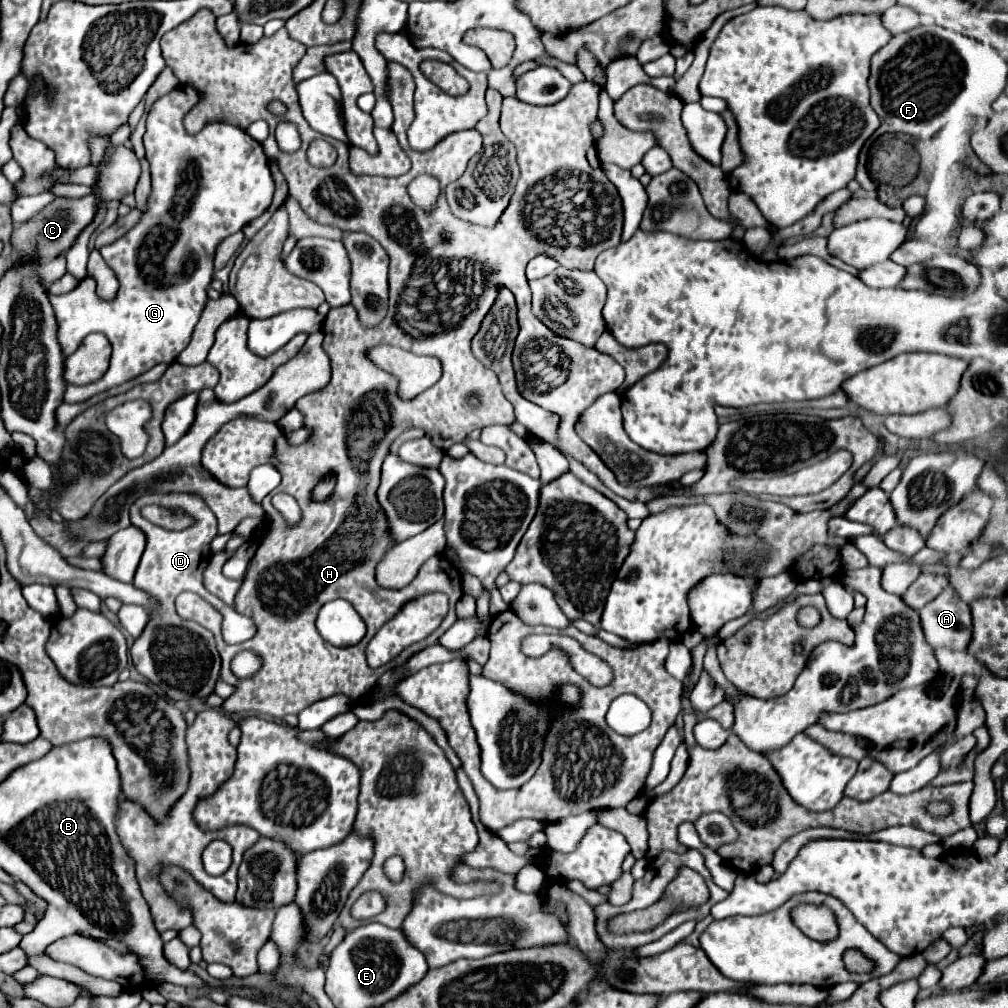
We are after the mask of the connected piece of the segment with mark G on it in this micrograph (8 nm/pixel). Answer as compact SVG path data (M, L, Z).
M178 86L170 94L156 100L148 112L144 146L152 172L152 192L148 196L146 210L132 230L128 230L110 246L100 248L104 262L114 270L120 282L116 298L112 302L98 298L96 282L92 278L80 280L80 284L70 294L48 294L58 320L58 342L62 344L64 356L70 356L80 346L80 340L90 332L102 332L112 344L110 368L104 378L86 386L67 386L64 402L68 404L82 402L98 392L120 386L154 368L156 364L172 364L176 356L188 346L190 334L208 300L206 290L212 282L212 260L216 246L226 236L238 232L244 224L258 218L272 202L274 182L262 144L248 136L246 130L224 122L210 122L202 128L202 132L188 134L182 120L196 102L198 92L194 88Z

